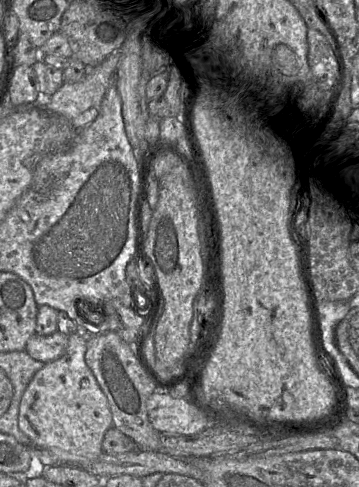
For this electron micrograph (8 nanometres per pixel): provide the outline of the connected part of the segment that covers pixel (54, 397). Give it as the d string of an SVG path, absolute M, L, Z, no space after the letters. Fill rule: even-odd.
M79 329L68 336L65 353L46 363L32 378L23 393L19 405L18 427L34 444L53 452L63 463L95 460L102 451L106 431L113 426L112 414L106 395L98 385L91 369L85 362L87 337Z

